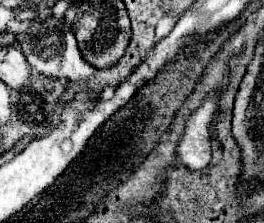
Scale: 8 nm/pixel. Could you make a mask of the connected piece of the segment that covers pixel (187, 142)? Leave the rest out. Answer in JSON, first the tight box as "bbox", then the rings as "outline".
{"bbox":[177,93,217,171],"outline":[[[211,93],[205,99],[205,103],[197,111],[193,111],[185,127],[185,135],[179,141],[177,159],[191,171],[205,169],[211,161],[209,123],[213,121],[215,109],[217,109],[217,93]]]}

